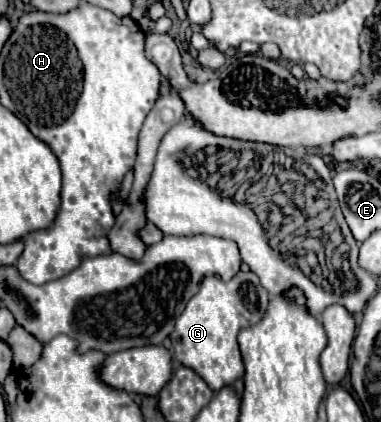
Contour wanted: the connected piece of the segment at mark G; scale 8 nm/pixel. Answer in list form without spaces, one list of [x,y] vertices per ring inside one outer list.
[[[238,271],[228,283],[218,277],[206,277],[200,291],[188,301],[184,313],[176,319],[174,333],[170,335],[174,359],[184,367],[194,369],[212,391],[232,385],[244,377],[244,365],[236,335],[240,329],[256,325],[268,307],[270,293],[260,285],[256,273]]]

